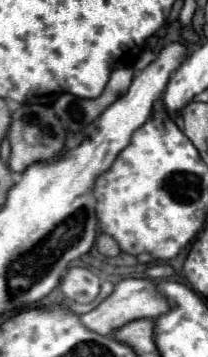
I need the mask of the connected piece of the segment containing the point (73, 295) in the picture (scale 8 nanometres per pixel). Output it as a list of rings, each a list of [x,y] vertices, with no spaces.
[[[85,267],[69,269],[61,279],[63,295],[77,303],[91,303],[99,295],[99,289],[101,289],[101,279]]]

